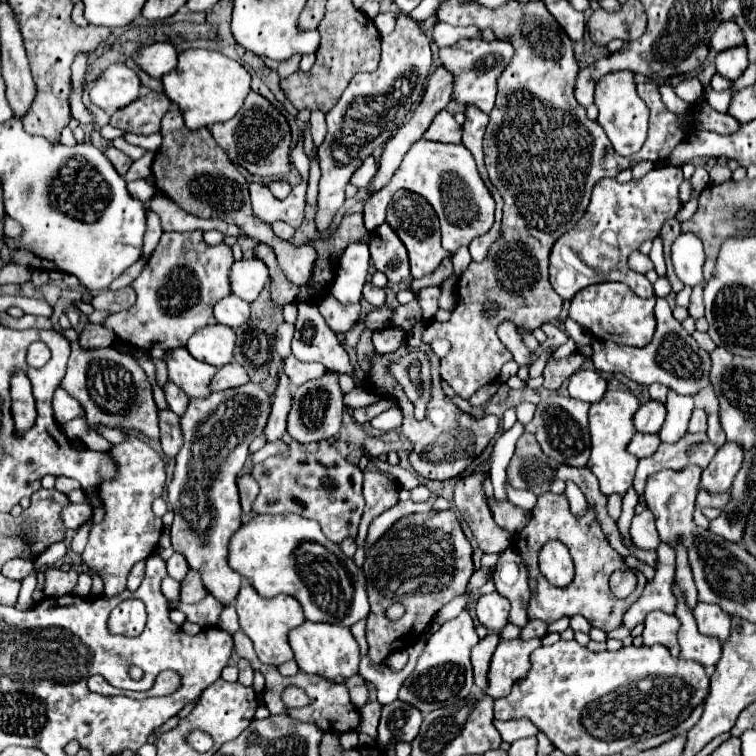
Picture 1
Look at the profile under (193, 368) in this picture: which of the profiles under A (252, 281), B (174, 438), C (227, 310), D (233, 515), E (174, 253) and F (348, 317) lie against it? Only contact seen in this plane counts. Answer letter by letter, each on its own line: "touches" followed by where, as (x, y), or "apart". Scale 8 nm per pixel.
A: apart
B: apart
C: apart
D: touches (200, 397)
E: touches (176, 348)
F: apart

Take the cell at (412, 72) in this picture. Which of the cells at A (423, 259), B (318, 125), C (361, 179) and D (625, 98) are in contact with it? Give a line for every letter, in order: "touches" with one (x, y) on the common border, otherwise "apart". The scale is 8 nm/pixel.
A: apart
B: touches (326, 130)
C: touches (359, 166)
D: apart

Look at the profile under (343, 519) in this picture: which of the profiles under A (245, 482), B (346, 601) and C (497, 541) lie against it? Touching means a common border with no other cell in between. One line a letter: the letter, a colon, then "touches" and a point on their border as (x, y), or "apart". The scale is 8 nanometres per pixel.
A: touches (257, 494)
B: touches (304, 516)
C: apart

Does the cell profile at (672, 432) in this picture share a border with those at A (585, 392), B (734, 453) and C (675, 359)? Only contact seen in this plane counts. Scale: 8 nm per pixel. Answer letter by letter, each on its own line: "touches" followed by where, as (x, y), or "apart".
A: apart
B: apart
C: touches (680, 394)

